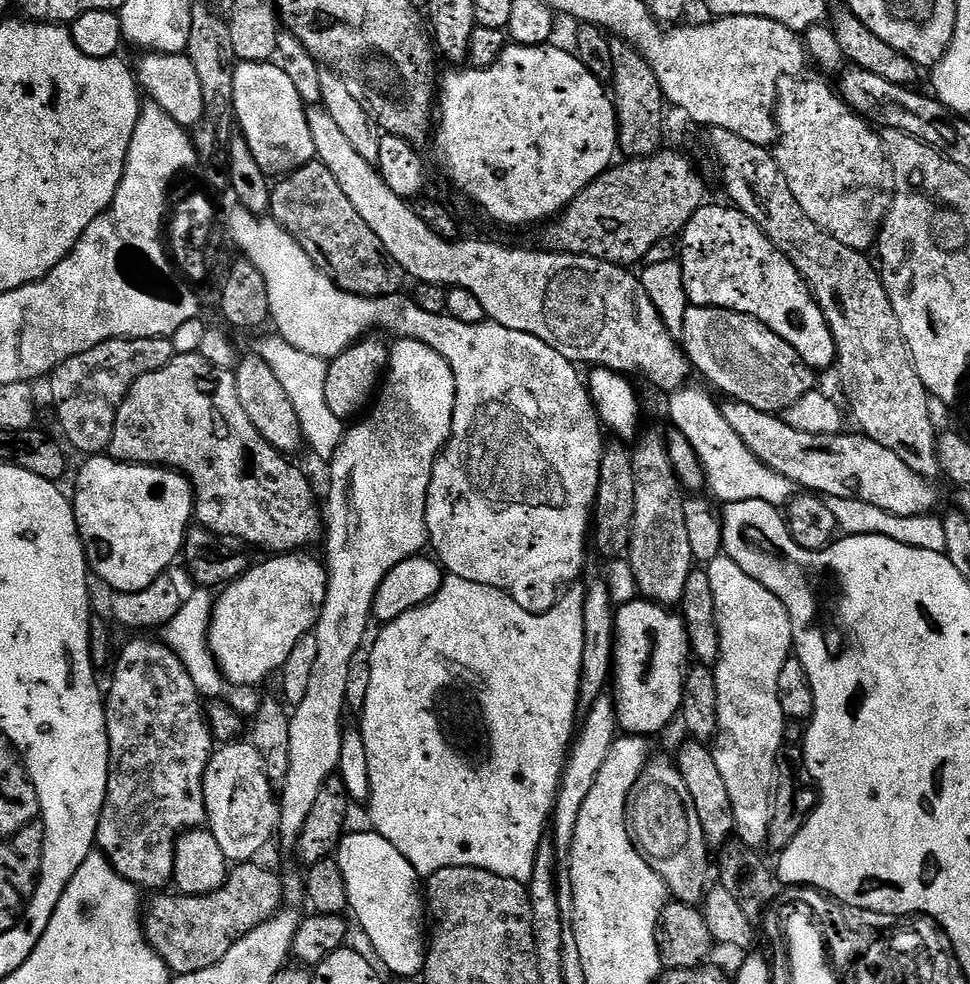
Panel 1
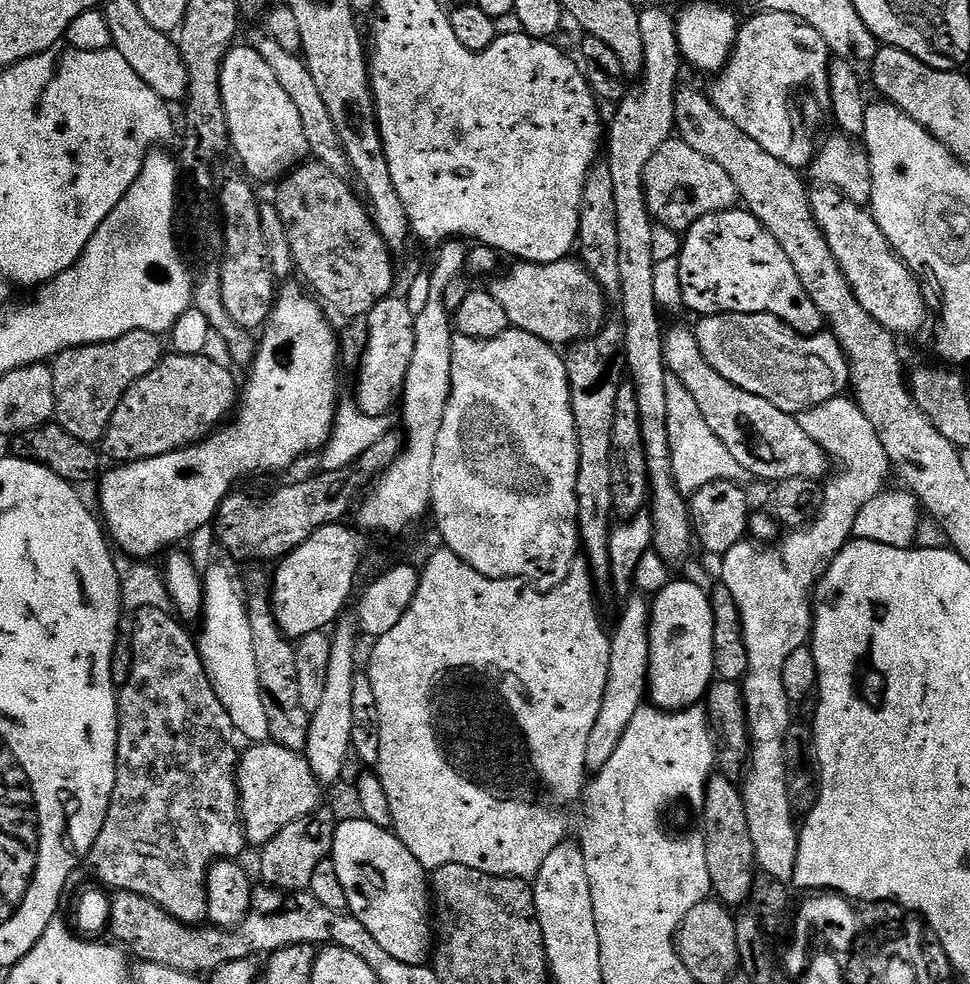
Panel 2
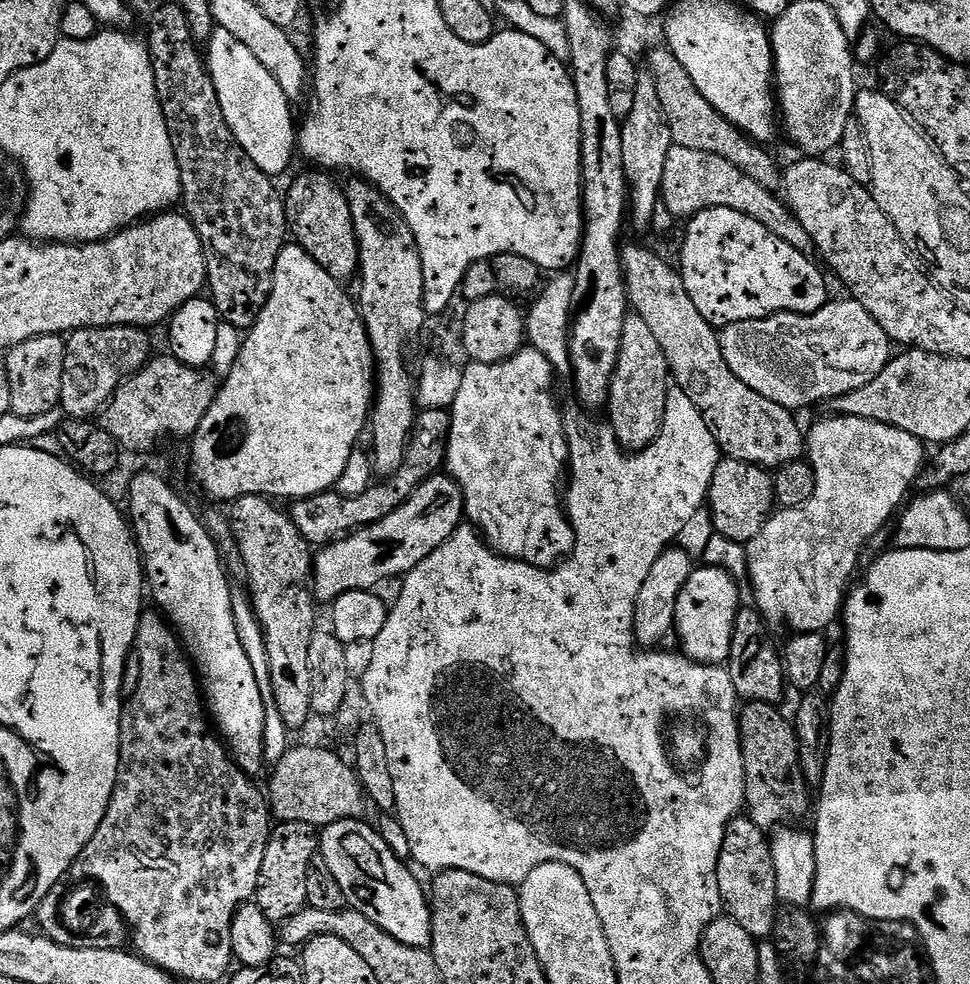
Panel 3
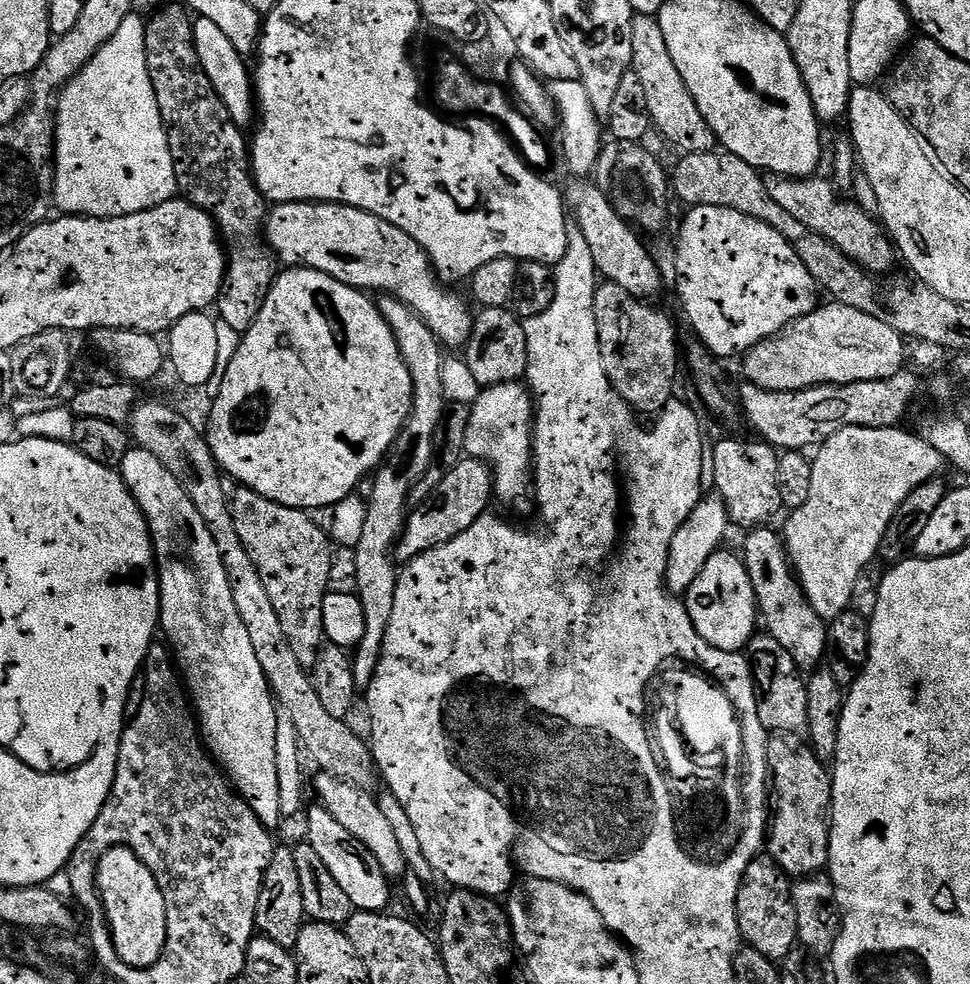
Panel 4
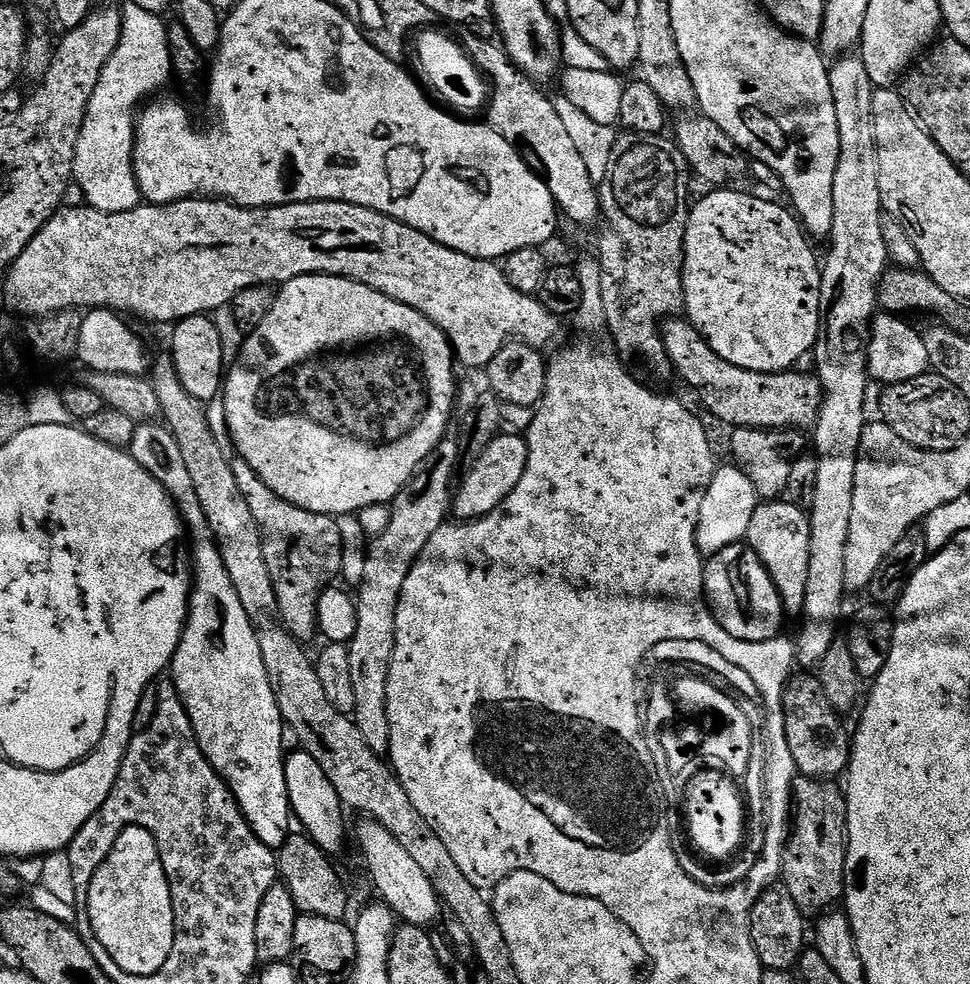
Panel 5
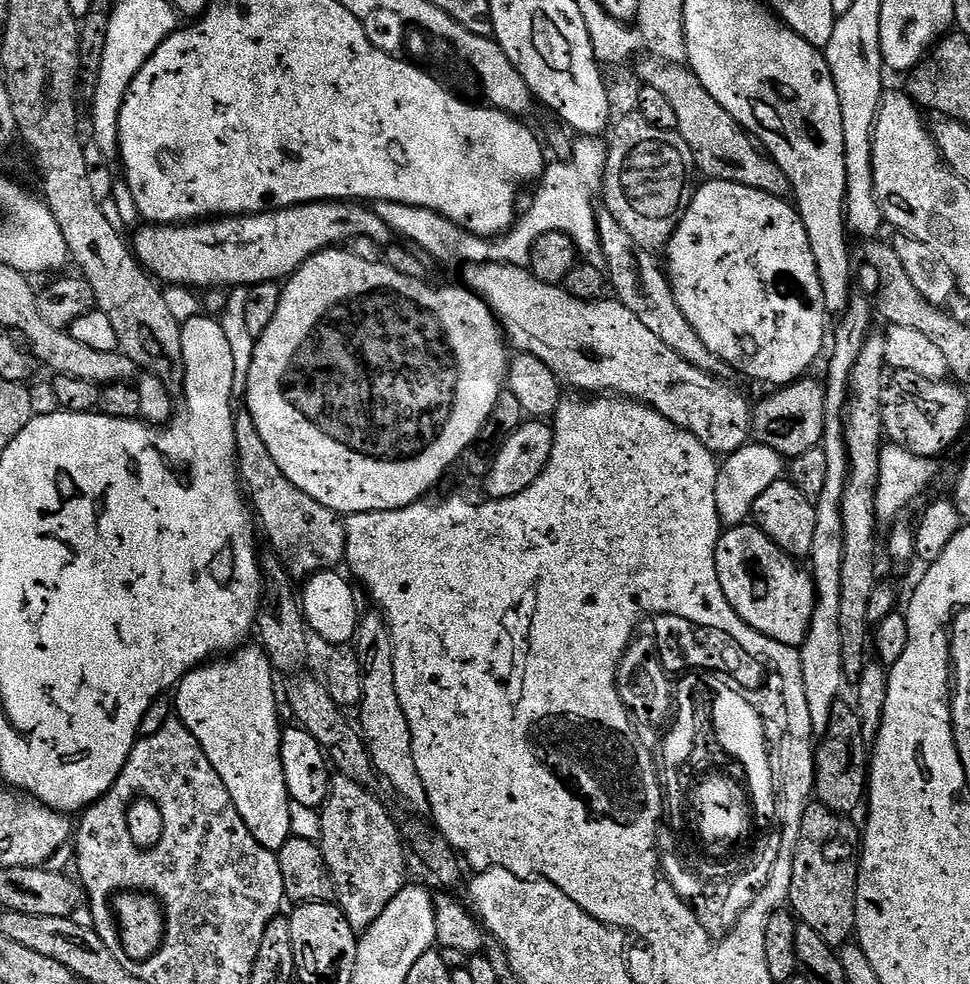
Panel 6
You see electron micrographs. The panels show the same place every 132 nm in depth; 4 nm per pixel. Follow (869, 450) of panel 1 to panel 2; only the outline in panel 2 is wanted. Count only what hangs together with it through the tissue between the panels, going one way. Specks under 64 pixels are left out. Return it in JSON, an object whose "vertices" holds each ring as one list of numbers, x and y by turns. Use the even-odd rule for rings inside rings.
{"vertices":[[669,327,665,331,664,362,668,366,669,373,676,376,686,390,690,390,690,396,697,403,698,410,702,410,702,418,706,418,706,426,710,426,710,430,726,446,726,450,730,450,730,454,738,458,738,462,749,477,761,476,764,480,772,480,771,482,779,482,786,478,823,481,829,475,830,457,818,446,818,442,814,442,814,438,810,438,810,434,806,434,806,430,802,430,802,426,798,426,796,416,778,410,778,406,766,402,766,398,758,398,758,394,750,394,734,386,734,382,726,382,726,378,722,378,722,374,718,374,718,370,714,370,714,366,710,366,706,358,702,358,702,350,691,327]]}

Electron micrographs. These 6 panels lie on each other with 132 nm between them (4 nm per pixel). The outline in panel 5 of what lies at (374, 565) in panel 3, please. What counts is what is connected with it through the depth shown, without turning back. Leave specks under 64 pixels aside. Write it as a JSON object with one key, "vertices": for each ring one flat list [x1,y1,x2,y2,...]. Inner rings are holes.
{"vertices":[[504,435,493,436,492,441,484,447,484,453,474,462,474,466,463,473,464,481,461,484,459,481,451,507,457,521,481,520,508,497,514,486,518,486,526,470,528,442,523,435]]}

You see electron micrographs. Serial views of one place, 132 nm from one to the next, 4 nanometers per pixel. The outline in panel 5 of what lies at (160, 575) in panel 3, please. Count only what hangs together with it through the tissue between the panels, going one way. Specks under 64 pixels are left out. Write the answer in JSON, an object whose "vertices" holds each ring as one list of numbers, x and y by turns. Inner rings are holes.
{"vertices":[[163,422,137,423,130,451,135,460,170,494,190,537,192,590,188,594,188,620,184,623,184,633,170,665,170,679,178,690,180,701,186,706,202,754,232,791,233,798,238,802,242,814,248,819,248,824,257,838,267,848,279,850,290,835,288,823,293,823,294,820,288,801,284,769,286,749,282,742,282,734,286,730,286,725,278,710,270,678,266,674,266,662,262,662,260,632,246,614,238,598,238,590,234,590,230,582,230,574,226,574,220,547,216,545,212,527,208,525,208,519,202,510,202,502,198,502,198,490,194,490,190,470,186,470,182,450,168,425]]}

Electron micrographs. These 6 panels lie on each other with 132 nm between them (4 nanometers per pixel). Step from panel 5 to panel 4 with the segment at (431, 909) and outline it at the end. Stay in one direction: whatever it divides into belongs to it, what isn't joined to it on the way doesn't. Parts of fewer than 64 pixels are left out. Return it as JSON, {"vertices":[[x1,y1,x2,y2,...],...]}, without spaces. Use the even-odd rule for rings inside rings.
{"vertices":[[320,772,317,775,316,792,320,795,319,803,332,815,382,866,382,870,389,878,403,877,406,867,402,852,399,850,398,841,394,836,393,827,389,820,379,810,377,797,371,791,357,788,354,784,347,784,345,780,339,780,337,776,332,776,329,772]]}

